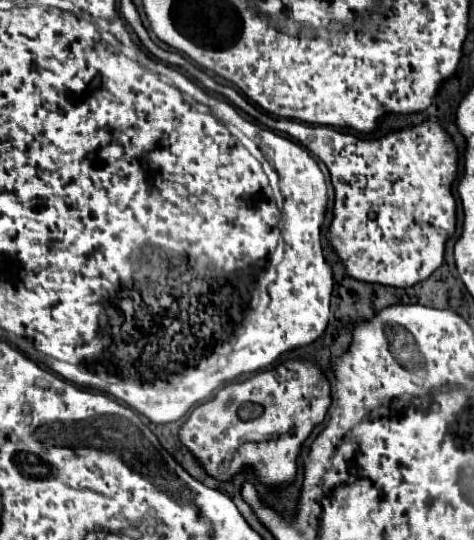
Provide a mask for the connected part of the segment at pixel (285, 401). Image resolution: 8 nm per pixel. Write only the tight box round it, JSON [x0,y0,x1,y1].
[180,360,330,484]

